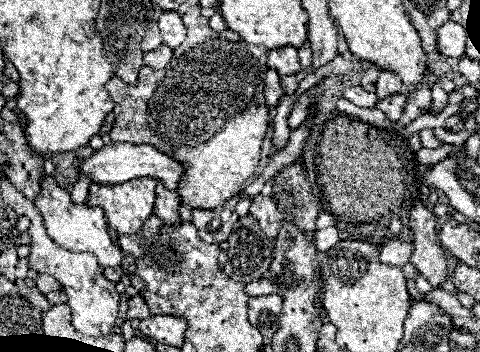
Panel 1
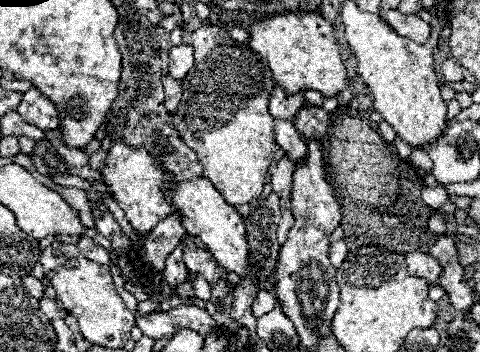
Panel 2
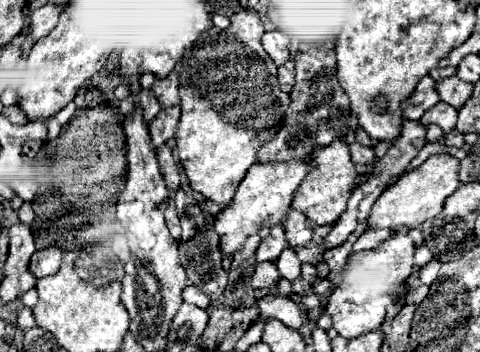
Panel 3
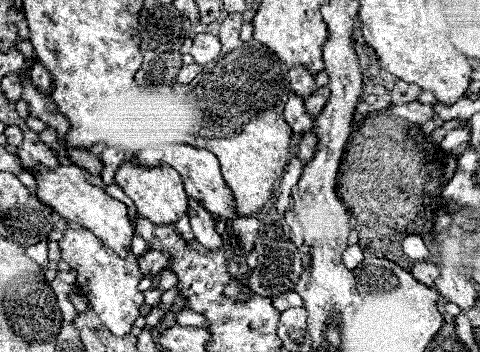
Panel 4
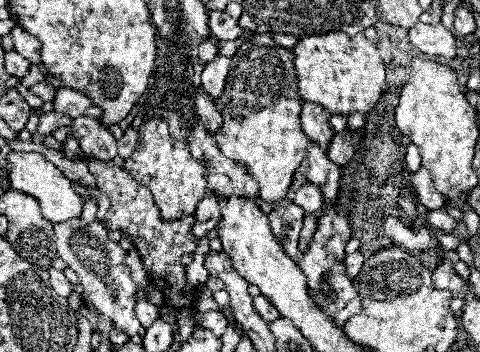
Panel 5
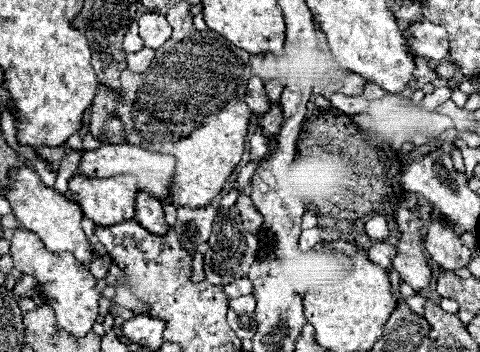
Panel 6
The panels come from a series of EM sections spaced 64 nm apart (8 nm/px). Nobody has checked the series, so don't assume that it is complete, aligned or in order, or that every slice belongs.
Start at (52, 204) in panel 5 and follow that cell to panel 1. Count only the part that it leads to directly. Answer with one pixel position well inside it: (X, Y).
(78, 227)

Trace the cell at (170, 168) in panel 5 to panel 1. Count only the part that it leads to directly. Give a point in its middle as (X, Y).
(128, 207)

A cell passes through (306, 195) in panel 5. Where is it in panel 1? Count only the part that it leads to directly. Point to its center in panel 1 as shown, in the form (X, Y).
(301, 110)

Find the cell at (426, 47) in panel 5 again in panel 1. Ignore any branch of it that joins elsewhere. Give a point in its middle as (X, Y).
(452, 36)

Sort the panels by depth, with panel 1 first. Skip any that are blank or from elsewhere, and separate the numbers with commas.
1, 6, 4, 3, 2, 5

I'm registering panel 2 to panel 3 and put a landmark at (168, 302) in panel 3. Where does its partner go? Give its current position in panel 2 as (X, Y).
(293, 307)

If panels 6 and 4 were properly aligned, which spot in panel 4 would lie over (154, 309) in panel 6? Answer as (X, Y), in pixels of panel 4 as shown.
(195, 319)

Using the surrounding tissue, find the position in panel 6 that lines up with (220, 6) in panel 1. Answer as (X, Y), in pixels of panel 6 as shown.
(204, 6)

